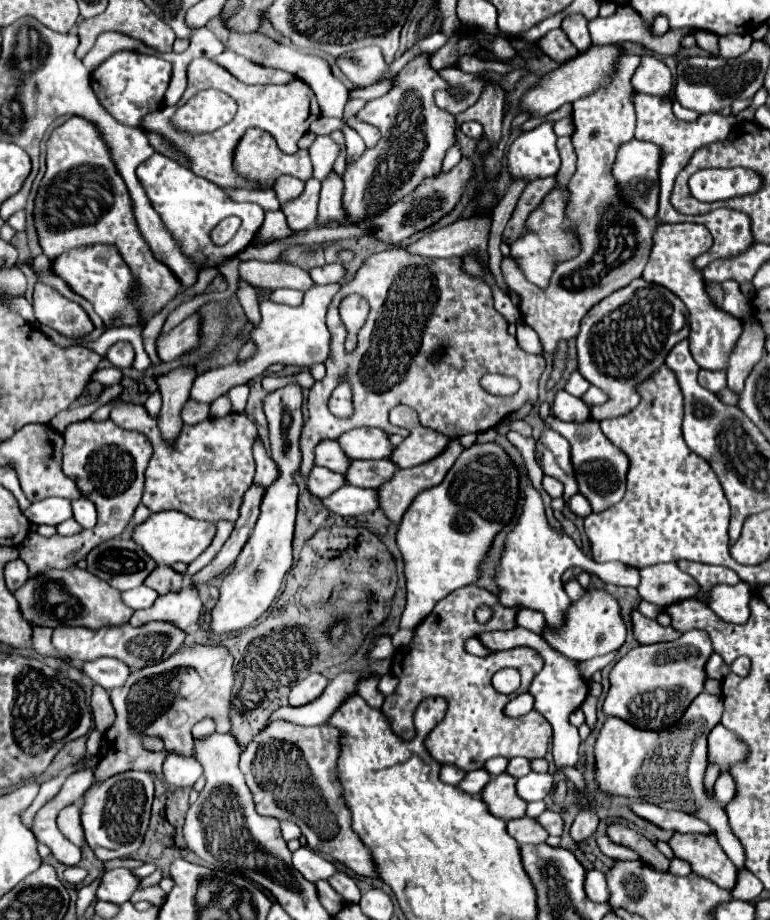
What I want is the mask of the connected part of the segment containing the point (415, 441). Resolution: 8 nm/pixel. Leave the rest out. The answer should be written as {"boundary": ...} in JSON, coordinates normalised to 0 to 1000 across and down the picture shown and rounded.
{"boundary":[[[527,457],[526,462],[531,464],[532,472],[523,483],[510,489],[508,496],[518,509],[536,509],[557,502],[568,498],[586,480],[583,474],[549,465],[543,457]]]}

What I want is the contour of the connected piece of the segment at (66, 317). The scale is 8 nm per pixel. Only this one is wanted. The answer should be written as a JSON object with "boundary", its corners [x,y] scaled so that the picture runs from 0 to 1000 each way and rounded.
{"boundary":[[[56,307],[45,309],[43,335],[45,335],[45,346],[51,352],[66,354],[82,365],[108,367],[123,359],[113,339],[95,326],[79,322],[64,309],[56,309]]]}

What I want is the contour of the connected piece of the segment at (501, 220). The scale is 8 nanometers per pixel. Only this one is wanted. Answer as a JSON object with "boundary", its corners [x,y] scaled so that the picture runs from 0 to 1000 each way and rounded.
{"boundary":[[[683,196],[665,198],[653,215],[640,227],[640,241],[634,263],[635,291],[638,296],[640,296],[640,300],[643,300],[645,309],[648,309],[648,313],[653,313],[656,317],[658,317],[658,309],[656,309],[656,304],[653,304],[653,300],[651,300],[651,284],[653,282],[653,277],[649,273],[649,266],[652,264],[651,259],[653,250],[683,201]]]}

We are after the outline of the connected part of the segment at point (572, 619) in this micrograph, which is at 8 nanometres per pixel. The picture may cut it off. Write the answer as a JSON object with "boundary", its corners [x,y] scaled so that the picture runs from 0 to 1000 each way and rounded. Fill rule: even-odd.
{"boundary":[[[760,641],[760,648],[752,654],[742,657],[734,683],[729,687],[713,687],[713,683],[708,680],[705,693],[710,696],[710,700],[723,704],[742,717],[765,717],[773,713],[799,709],[812,698],[812,678],[804,670],[804,657],[783,641]]]}

